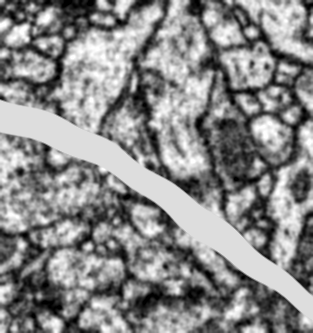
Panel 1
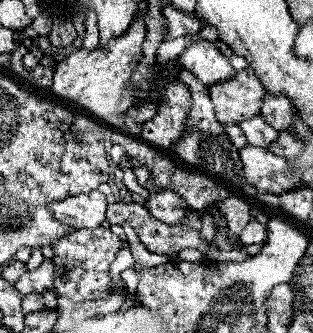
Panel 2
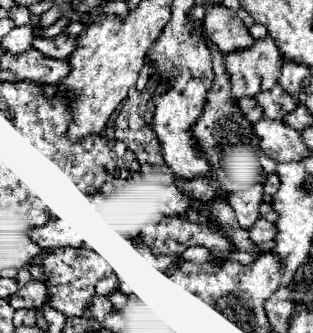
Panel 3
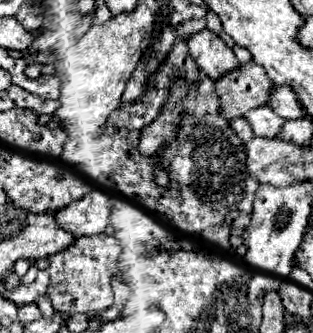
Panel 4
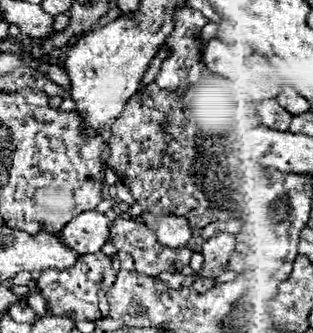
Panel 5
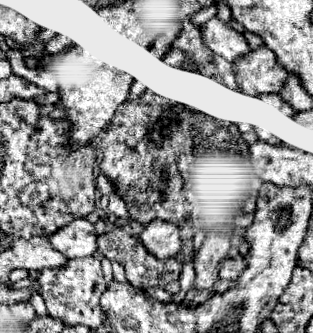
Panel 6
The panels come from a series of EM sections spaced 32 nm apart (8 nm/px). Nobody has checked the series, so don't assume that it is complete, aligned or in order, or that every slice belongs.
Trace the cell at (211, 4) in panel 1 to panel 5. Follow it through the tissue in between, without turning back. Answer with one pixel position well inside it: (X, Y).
(224, 58)

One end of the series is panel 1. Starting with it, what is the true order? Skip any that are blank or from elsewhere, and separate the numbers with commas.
1, 3, 2, 4, 6, 5

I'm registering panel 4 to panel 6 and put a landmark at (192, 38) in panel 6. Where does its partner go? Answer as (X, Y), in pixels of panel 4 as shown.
(182, 53)

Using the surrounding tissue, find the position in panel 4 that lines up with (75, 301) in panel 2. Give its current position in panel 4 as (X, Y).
(72, 311)

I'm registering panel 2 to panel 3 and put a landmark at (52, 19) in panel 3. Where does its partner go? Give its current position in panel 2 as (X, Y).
(33, 46)

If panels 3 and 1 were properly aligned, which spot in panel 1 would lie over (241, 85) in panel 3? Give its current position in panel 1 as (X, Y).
(240, 81)

